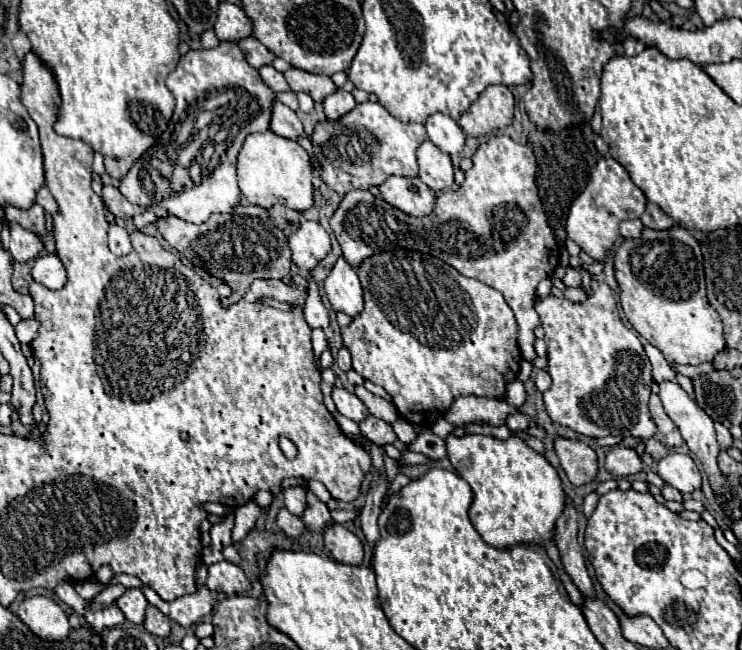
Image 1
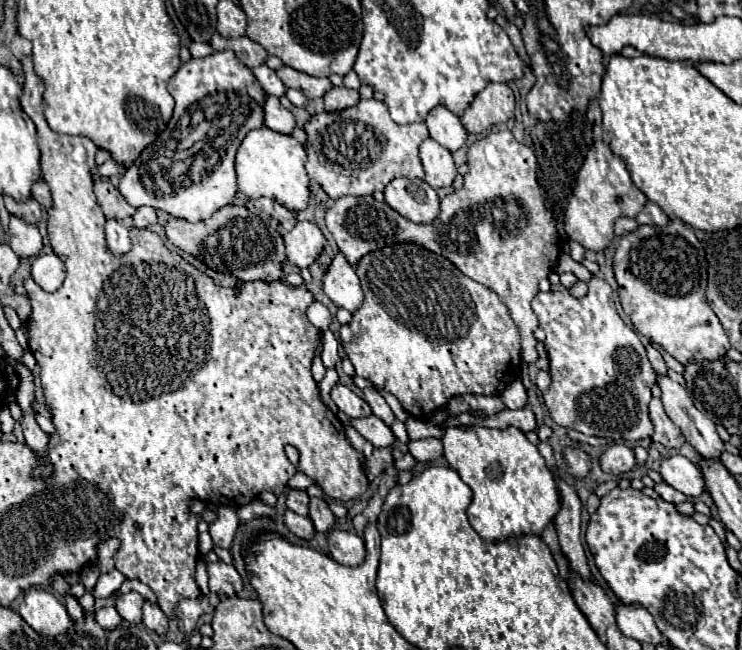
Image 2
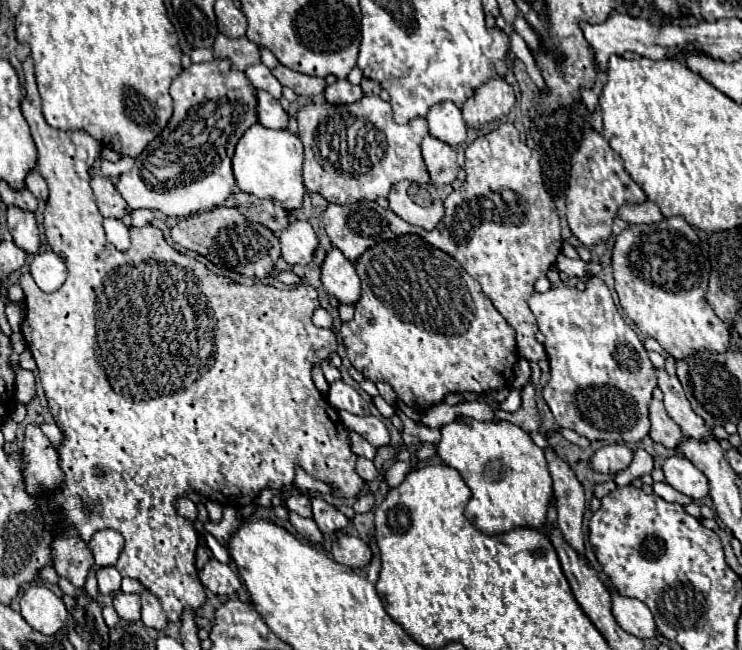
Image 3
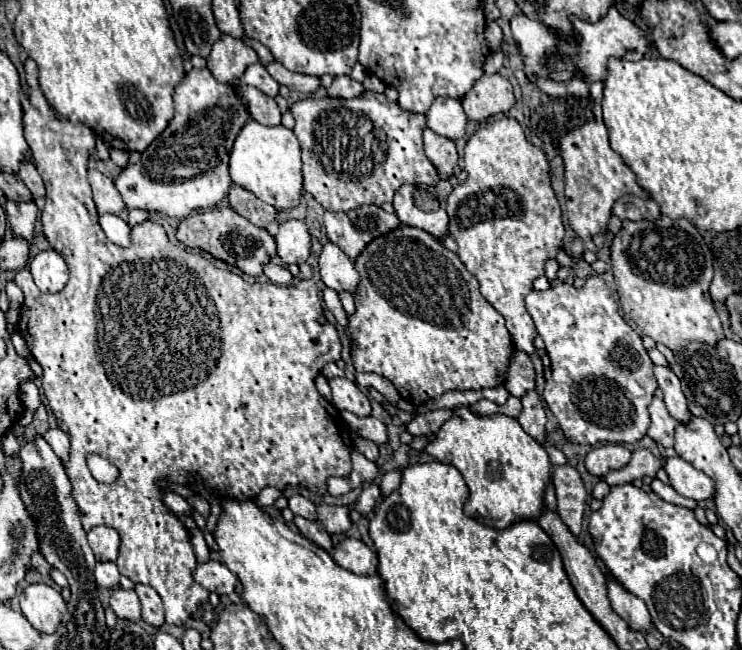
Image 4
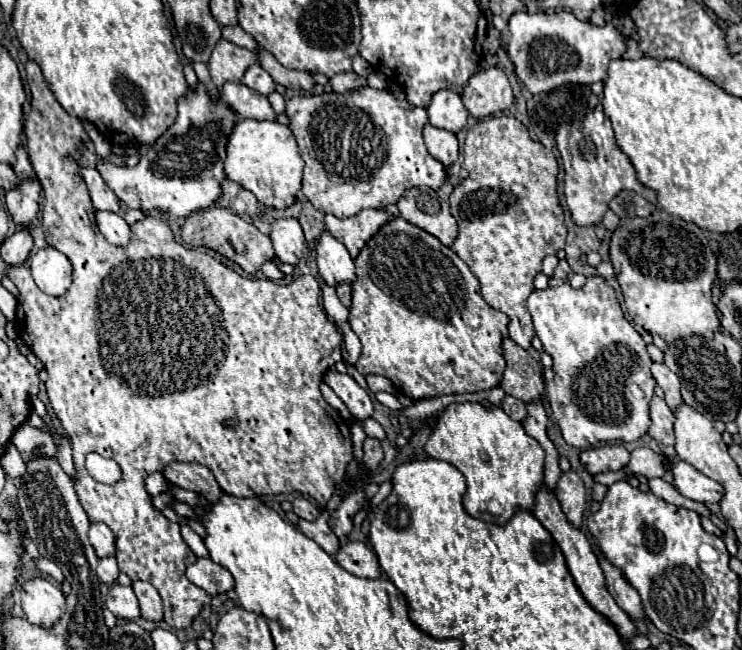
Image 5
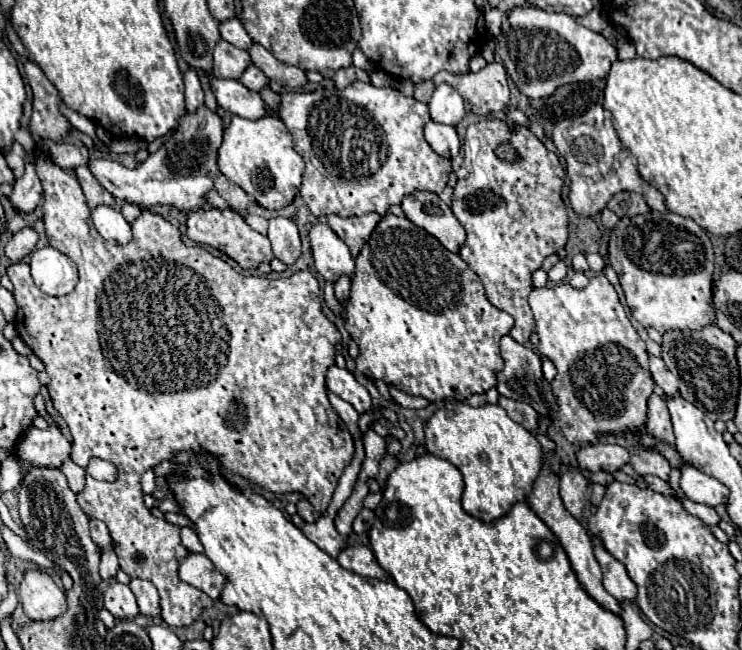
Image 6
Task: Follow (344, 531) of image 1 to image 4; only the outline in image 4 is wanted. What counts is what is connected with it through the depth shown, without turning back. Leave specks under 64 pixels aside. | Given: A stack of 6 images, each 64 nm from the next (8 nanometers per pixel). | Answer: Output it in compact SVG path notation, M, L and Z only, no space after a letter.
M354 538L342 540L340 544L336 544L332 558L336 560L336 564L340 564L342 568L346 568L354 574L374 576L378 570L376 552L374 552L374 560L372 560L372 548L368 548L362 540L354 540Z

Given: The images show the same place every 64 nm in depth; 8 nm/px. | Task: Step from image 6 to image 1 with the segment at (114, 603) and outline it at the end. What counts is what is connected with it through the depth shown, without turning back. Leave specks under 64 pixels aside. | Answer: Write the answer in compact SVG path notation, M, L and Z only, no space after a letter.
M128 588L124 592L124 596L120 596L116 600L116 606L124 612L126 620L130 620L132 624L142 624L144 622L144 610L148 606L142 590L138 588Z

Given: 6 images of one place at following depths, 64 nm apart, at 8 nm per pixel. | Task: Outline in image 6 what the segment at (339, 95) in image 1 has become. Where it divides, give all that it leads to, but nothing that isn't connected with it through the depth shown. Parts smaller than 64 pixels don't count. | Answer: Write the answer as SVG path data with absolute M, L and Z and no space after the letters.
M348 66L348 68L340 68L336 74L334 74L334 84L336 88L346 88L348 84L352 84L354 80L364 80L364 82L370 82L370 78L367 72L356 66Z

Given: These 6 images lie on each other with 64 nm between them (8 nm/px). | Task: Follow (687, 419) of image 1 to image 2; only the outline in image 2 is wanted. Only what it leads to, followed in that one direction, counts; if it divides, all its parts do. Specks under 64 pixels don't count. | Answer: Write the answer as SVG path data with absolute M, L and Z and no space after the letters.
M658 376L658 386L662 390L664 410L668 418L682 430L686 442L692 444L700 456L720 456L724 442L720 440L714 422L692 404L684 386L668 376Z

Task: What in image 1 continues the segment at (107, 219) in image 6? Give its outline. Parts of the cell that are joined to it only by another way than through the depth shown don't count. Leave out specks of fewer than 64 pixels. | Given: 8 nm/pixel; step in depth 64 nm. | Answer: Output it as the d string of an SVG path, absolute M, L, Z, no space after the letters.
M110 224L110 228L108 228L108 246L116 256L128 254L132 250L128 232L124 228L120 228L118 224Z

